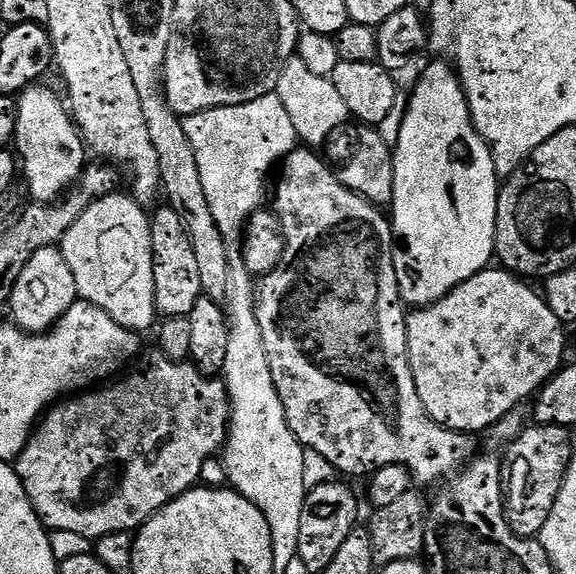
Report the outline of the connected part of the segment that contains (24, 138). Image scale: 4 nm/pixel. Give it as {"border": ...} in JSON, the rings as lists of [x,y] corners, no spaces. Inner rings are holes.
{"border":[[[30,85],[16,96],[19,167],[32,197],[38,203],[58,202],[81,178],[87,166],[87,148],[66,104],[49,87]]]}

